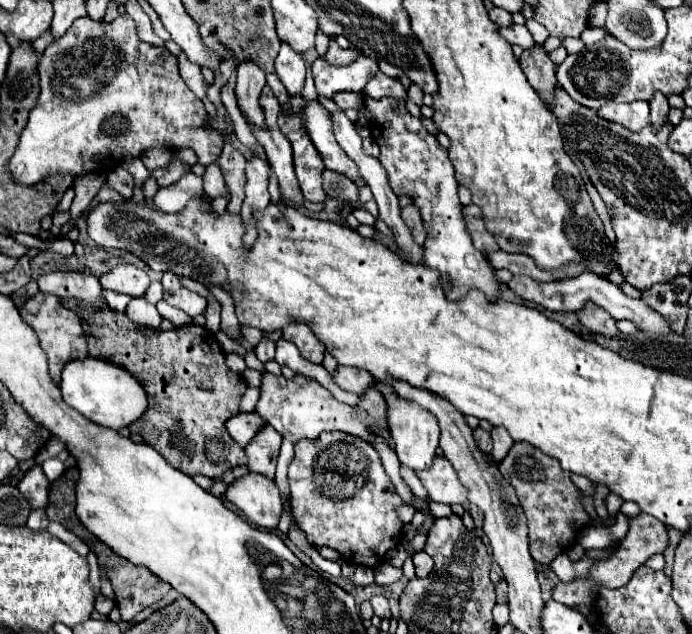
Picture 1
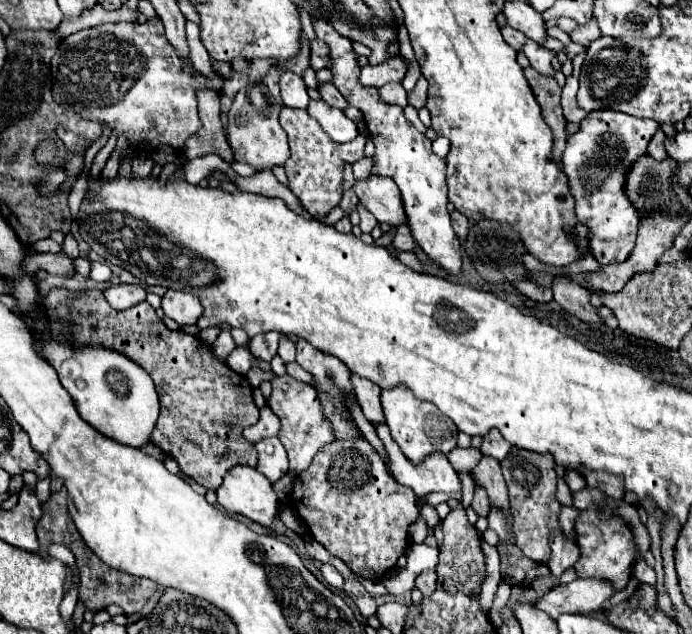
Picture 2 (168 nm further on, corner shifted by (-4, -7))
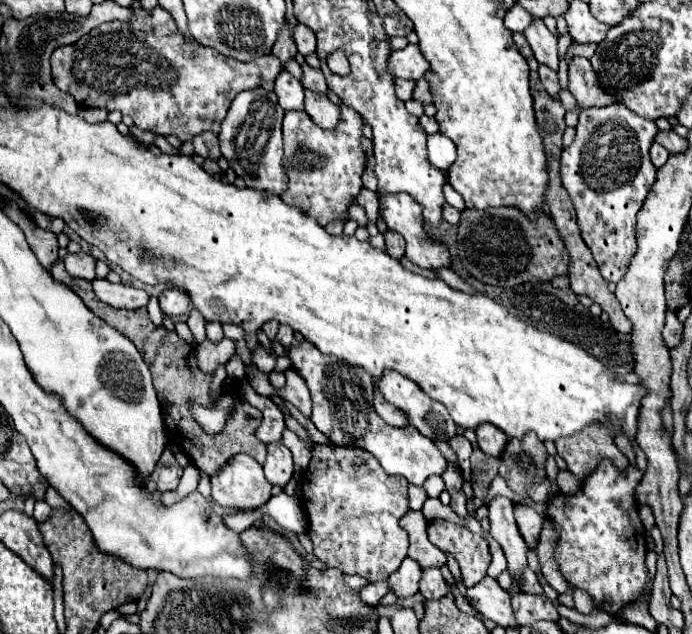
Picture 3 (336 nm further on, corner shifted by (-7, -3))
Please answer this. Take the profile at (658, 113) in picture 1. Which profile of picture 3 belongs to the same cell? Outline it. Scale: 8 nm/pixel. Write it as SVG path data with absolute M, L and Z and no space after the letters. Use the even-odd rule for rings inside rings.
M654 143L652 145L652 149L650 149L650 159L652 159L652 163L654 163L654 167L658 169L658 167L662 167L664 163L666 163L666 159L670 157L670 153L662 147L662 145L658 145L658 143Z

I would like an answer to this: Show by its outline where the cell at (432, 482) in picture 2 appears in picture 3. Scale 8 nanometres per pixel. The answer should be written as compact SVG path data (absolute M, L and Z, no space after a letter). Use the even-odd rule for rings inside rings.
M300 341L300 343L292 345L290 347L290 359L292 359L292 369L306 381L306 385L310 389L310 395L312 395L312 423L330 441L334 441L336 445L354 445L354 447L360 447L360 449L372 453L388 475L402 475L412 485L422 485L430 475L442 475L444 473L446 459L442 457L442 453L438 451L438 447L434 445L432 439L424 439L424 435L420 435L420 431L416 431L416 427L412 427L412 425L390 427L384 419L380 419L380 415L376 415L376 411L372 407L374 379L362 367L340 361L334 355L324 355L308 341Z

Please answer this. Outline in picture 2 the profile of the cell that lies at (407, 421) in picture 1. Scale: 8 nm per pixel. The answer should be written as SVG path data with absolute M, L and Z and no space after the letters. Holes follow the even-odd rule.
M395 387L381 393L381 405L385 411L385 423L391 429L391 437L411 463L423 463L427 455L449 453L457 445L457 427L437 407L417 399L409 389Z

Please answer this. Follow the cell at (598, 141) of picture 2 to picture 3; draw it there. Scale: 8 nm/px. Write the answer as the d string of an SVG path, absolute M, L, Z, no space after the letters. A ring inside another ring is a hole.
M614 103L608 107L590 107L582 109L576 125L576 139L570 147L562 151L560 159L560 175L562 185L568 191L576 215L578 215L578 229L598 263L602 277L610 283L618 283L626 271L632 255L636 253L636 213L640 211L652 183L656 181L656 169L650 161L650 145L654 143L654 135L658 127L654 121L640 119L634 111L628 111L622 103Z

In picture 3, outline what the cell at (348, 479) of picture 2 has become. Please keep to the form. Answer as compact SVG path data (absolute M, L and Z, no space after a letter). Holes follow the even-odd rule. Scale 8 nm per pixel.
M314 445L312 449L312 461L304 473L304 485L302 485L302 503L304 503L304 509L306 509L306 515L308 515L308 537L312 539L312 545L314 545L314 555L326 563L328 567L336 567L340 569L342 573L346 575L362 575L366 577L368 581L384 581L388 579L402 563L402 559L406 557L406 551L408 551L408 535L400 529L398 521L400 517L404 515L404 511L408 511L408 481L404 477L394 477L394 475L388 475L384 473L384 469L380 467L380 463L376 459L372 459L372 455L368 451L362 451L358 447L340 447L340 445Z

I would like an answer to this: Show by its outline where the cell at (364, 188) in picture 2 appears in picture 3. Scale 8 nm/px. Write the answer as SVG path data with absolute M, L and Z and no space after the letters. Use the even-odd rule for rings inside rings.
M398 193L398 195L380 195L380 205L382 205L382 217L388 225L390 231L396 231L404 237L406 241L406 257L416 263L418 267L424 269L442 269L442 267L450 267L452 257L450 251L444 243L436 241L434 237L430 237L430 233L424 229L424 217L422 217L422 207L408 195Z

